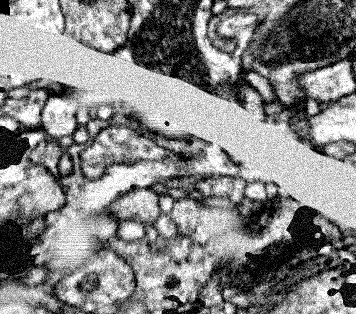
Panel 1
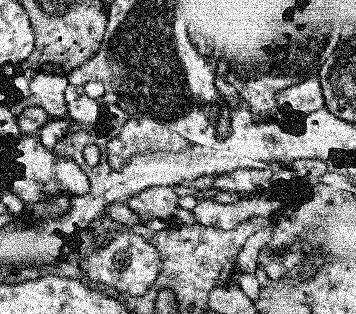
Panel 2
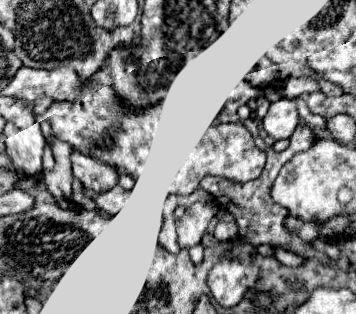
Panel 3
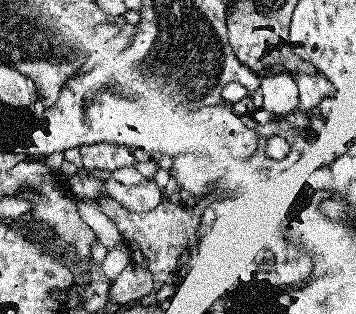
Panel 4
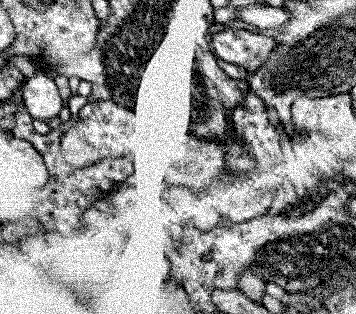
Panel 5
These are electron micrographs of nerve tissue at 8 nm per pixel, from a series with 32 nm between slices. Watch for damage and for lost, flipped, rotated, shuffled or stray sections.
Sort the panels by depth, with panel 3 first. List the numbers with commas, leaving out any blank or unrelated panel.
3, 5, 1, 2, 4

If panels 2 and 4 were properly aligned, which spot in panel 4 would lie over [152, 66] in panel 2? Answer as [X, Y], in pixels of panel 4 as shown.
[173, 66]

